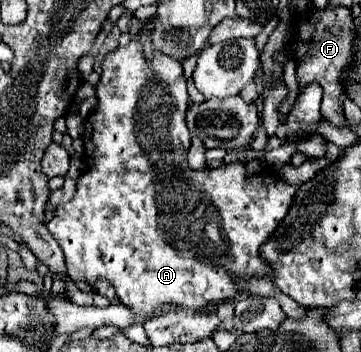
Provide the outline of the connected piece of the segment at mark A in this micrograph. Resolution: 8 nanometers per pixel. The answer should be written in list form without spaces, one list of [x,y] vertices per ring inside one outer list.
[[[155,16],[143,20],[143,26],[139,28],[139,32],[131,38],[131,42],[127,46],[119,46],[105,56],[103,66],[101,66],[103,68],[101,80],[95,86],[97,110],[85,120],[85,132],[83,132],[83,146],[85,146],[83,156],[85,156],[87,168],[85,168],[83,176],[79,176],[79,180],[77,180],[75,196],[69,202],[55,208],[53,218],[47,224],[47,230],[51,232],[51,236],[57,240],[57,244],[65,252],[67,272],[69,272],[71,280],[87,282],[87,284],[107,280],[115,288],[119,302],[135,308],[137,312],[159,310],[165,304],[179,304],[179,306],[185,306],[191,310],[203,310],[209,304],[231,302],[237,296],[237,288],[233,284],[233,278],[237,278],[237,276],[247,276],[247,278],[249,276],[267,276],[267,264],[263,264],[263,260],[259,260],[259,244],[263,244],[263,240],[267,240],[271,230],[275,230],[275,224],[279,224],[279,220],[283,220],[283,216],[287,214],[287,208],[291,206],[291,196],[295,194],[295,186],[289,186],[287,182],[275,178],[271,172],[267,172],[267,174],[259,172],[253,178],[247,178],[245,164],[241,164],[241,162],[223,164],[219,168],[199,170],[199,172],[187,168],[185,158],[187,158],[191,134],[187,132],[187,126],[185,126],[185,110],[189,108],[189,94],[185,88],[181,60],[167,56],[159,50],[153,50],[153,58],[147,60],[143,44],[139,42],[141,36],[149,36],[149,38],[153,36],[155,24],[157,24]]]

